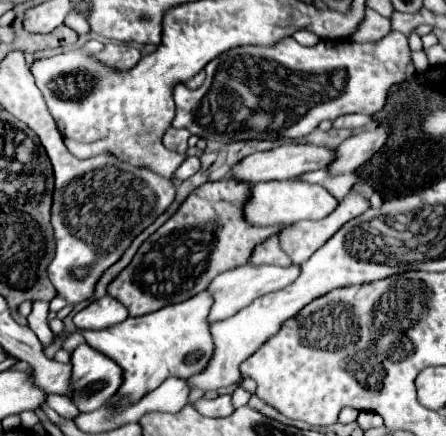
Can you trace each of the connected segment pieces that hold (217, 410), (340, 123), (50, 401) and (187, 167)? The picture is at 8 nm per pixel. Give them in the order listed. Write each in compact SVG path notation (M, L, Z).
M222 394L222 396L216 396L214 400L198 400L194 404L194 408L198 412L202 412L204 416L230 416L234 412L234 406L230 402L230 396L228 394Z
M346 114L346 116L336 118L332 124L334 124L334 128L364 128L370 122L372 122L372 118L366 114Z
M48 394L46 398L46 404L50 408L54 408L62 418L74 418L78 412L76 408L70 404L70 400L66 396L56 396L56 394Z
M188 156L188 158L180 164L180 168L174 172L174 178L176 178L176 180L186 180L186 178L190 178L192 174L196 174L198 168L200 168L200 160L198 160L196 156Z

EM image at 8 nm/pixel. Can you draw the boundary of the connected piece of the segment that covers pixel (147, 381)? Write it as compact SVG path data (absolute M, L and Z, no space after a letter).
M200 292L180 304L172 304L172 306L164 306L152 314L146 316L138 316L138 318L126 318L120 324L114 324L110 328L104 330L76 330L84 342L102 352L104 356L108 356L110 360L114 360L120 368L122 368L122 384L116 390L116 396L120 398L118 404L108 404L108 410L120 412L126 406L138 402L144 394L148 394L150 390L158 388L166 378L176 376L176 378L190 378L192 374L198 374L200 370L204 370L204 366L208 364L208 358L212 356L212 338L208 334L208 312L212 306L212 298L208 292Z

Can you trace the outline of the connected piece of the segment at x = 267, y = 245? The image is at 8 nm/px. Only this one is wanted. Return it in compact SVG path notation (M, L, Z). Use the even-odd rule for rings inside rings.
M280 234L268 236L264 242L256 244L250 256L252 266L276 264L276 266L292 266L292 258L280 246Z

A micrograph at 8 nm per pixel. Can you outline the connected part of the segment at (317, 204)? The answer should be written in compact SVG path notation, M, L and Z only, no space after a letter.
M296 180L258 182L258 184L252 184L250 196L244 202L242 214L244 214L244 220L252 226L288 226L300 220L320 220L328 212L332 212L336 206L338 206L336 198L332 198L332 194L320 184L308 184L308 182L296 182Z

